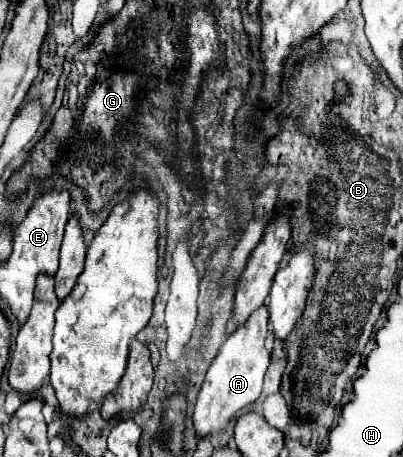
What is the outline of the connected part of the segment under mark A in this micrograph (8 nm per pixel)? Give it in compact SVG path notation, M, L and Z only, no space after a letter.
M261 306L253 316L249 316L247 324L237 328L221 346L217 358L213 360L211 368L207 370L205 382L199 390L195 410L193 410L193 426L197 438L213 436L219 432L225 432L235 412L243 410L245 406L253 404L261 394L263 374L269 366L269 352L265 350L265 338L267 338L267 306Z

